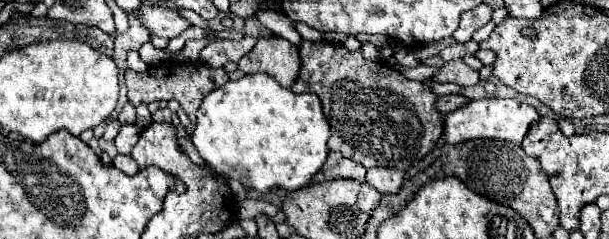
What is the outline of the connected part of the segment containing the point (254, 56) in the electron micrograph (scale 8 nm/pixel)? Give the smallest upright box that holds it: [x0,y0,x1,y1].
[237,37,299,87]

